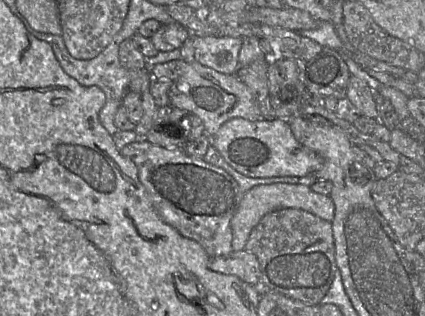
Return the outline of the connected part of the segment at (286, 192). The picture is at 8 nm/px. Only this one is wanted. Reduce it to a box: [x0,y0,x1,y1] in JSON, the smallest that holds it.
[231,183,335,252]

